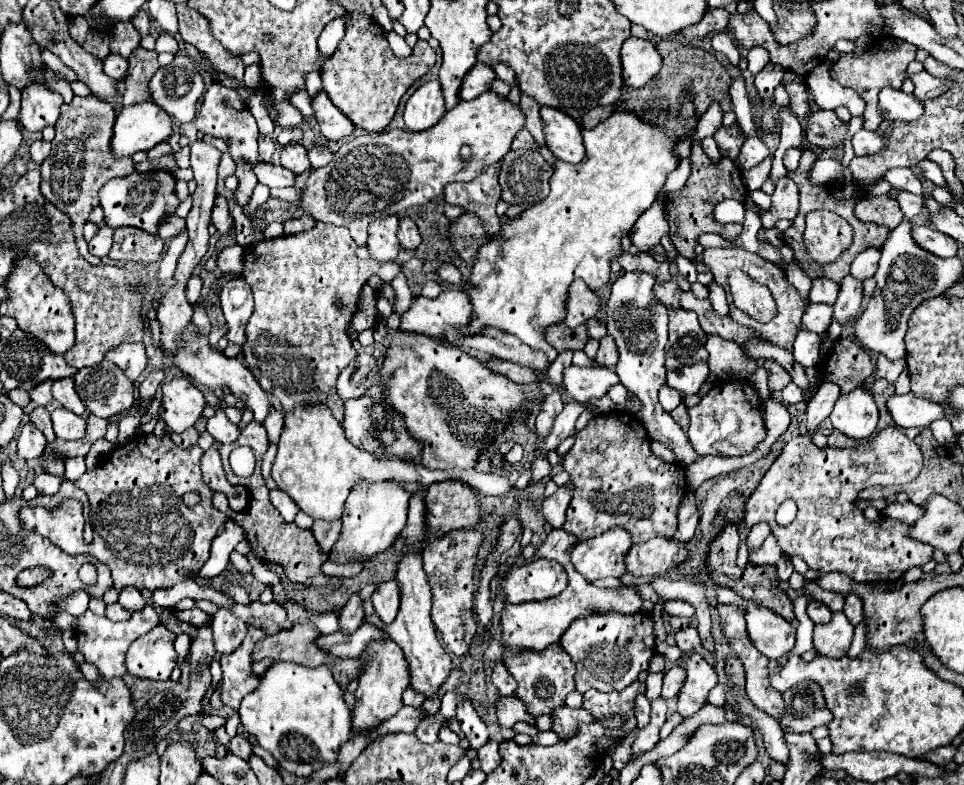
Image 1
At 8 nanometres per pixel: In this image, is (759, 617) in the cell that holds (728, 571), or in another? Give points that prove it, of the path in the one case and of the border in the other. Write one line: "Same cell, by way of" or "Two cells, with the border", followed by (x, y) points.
Two cells, with the border (723, 586), (732, 589), (732, 591), (744, 597), (744, 599), (753, 601), (757, 606), (767, 607), (770, 611), (774, 611), (781, 618), (787, 620)

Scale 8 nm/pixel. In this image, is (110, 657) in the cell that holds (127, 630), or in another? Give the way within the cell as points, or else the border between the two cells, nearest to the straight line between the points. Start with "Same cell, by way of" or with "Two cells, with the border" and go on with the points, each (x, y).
Same cell, by way of (126, 638)

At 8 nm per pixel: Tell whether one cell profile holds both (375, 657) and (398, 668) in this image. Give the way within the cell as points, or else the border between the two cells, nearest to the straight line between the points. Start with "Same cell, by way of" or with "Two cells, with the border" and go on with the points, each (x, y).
Same cell, by way of (385, 662)

